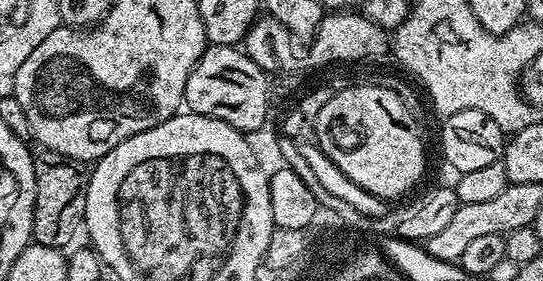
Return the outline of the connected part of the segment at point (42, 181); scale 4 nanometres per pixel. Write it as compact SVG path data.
M41 151L33 155L35 169L35 205L33 206L32 242L65 249L70 246L77 227L82 226L87 205L89 171L81 163L57 151Z

